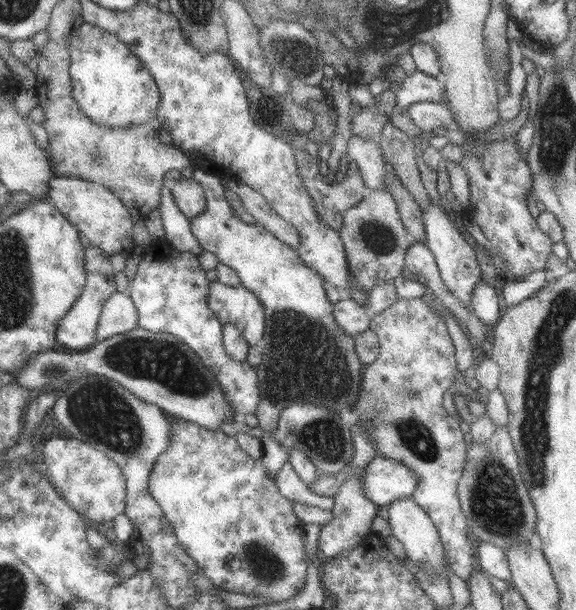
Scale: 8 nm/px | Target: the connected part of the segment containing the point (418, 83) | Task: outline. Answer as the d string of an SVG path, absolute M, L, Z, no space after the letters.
M420 69L407 75L396 93L396 106L405 111L416 102L443 102L442 94L447 94L442 78L426 74Z

